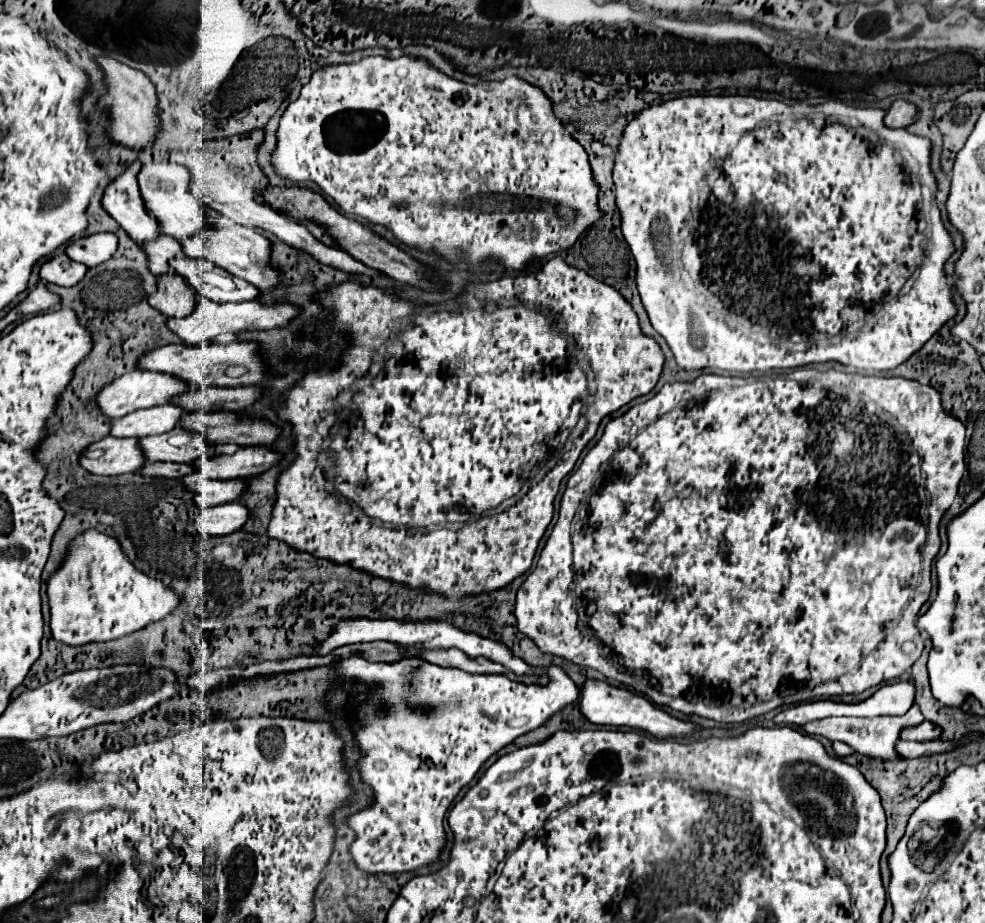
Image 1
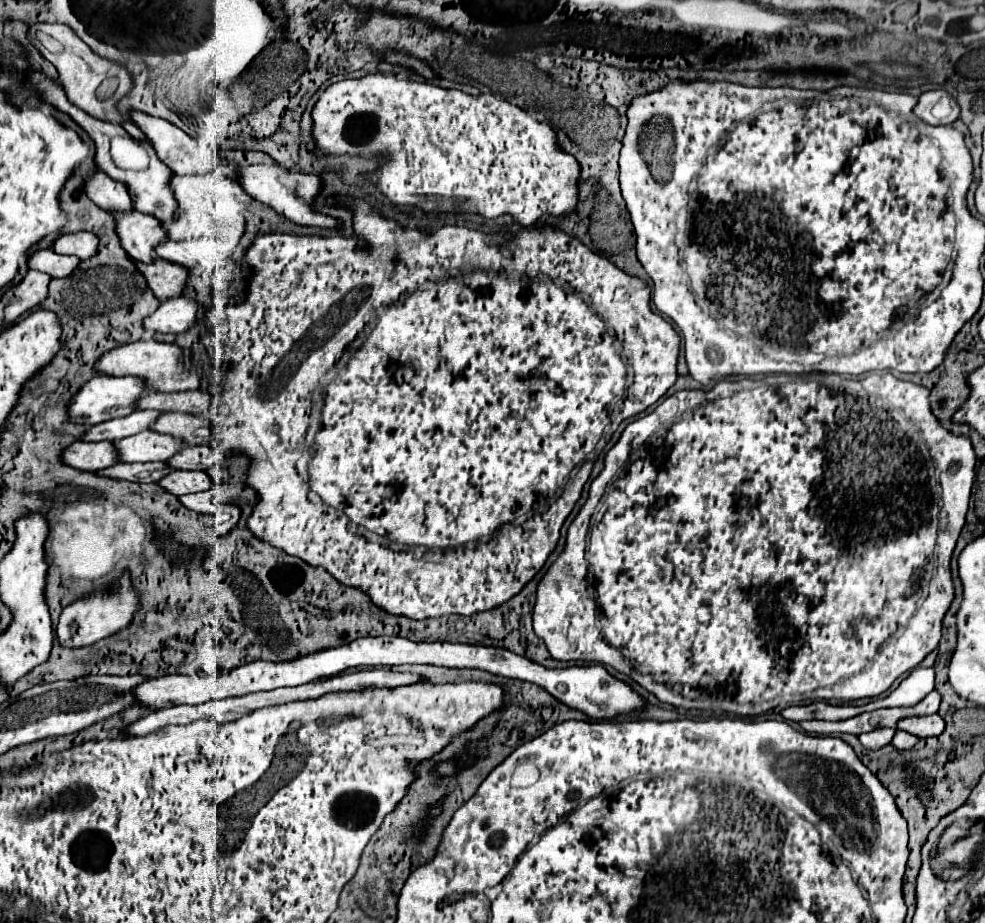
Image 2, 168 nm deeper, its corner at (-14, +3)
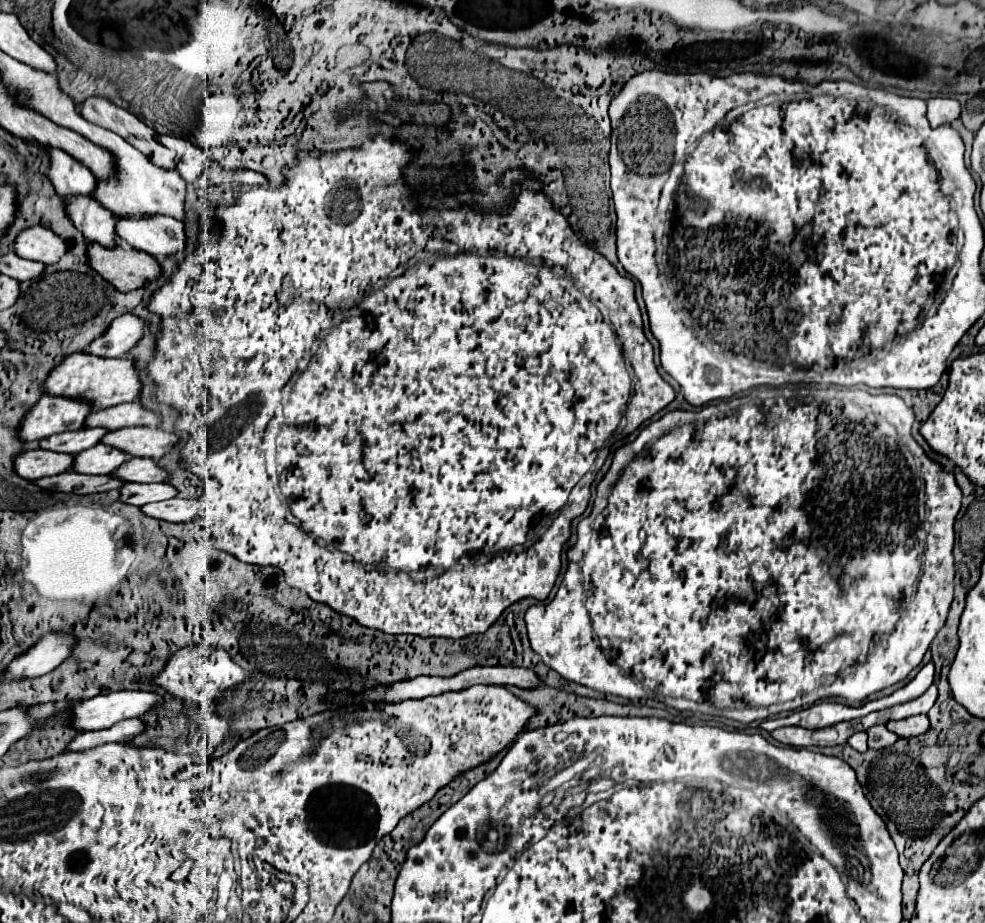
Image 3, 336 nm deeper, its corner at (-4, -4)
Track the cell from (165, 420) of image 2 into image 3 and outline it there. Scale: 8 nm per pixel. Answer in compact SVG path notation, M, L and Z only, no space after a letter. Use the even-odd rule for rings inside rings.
M124 427L108 433L102 443L122 449L134 457L162 457L178 441L176 433L158 427Z

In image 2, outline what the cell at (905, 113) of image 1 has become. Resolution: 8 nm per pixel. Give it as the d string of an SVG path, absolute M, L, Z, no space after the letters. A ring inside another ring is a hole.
M932 90L932 92L924 92L918 98L914 114L934 126L952 124L960 116L960 106L956 98L950 96L946 90Z

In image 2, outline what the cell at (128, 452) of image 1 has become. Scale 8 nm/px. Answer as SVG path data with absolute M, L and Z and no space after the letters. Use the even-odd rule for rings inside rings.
M74 442L60 454L62 464L76 470L102 470L110 464L116 464L114 444L112 442Z

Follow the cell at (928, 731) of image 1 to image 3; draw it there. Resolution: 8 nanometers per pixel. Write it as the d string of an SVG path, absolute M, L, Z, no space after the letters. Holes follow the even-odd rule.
M916 715L916 717L908 717L908 719L902 719L902 721L890 721L886 725L892 733L896 733L898 737L918 737L918 735L924 735L928 729L930 729L930 723L928 723L928 717L926 715Z

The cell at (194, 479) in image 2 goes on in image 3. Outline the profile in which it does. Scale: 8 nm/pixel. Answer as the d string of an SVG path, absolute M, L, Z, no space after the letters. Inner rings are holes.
M128 483L120 489L122 501L142 507L152 501L164 501L178 495L178 489L170 483Z

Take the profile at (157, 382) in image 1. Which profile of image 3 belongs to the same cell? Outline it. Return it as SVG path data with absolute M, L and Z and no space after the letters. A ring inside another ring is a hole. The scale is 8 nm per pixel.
M44 395L32 407L32 411L24 417L24 421L20 425L20 437L24 441L40 441L40 439L46 439L46 437L50 437L54 433L84 429L86 427L86 417L92 411L94 409L88 407L88 401L72 401L70 397L50 397L50 395Z

